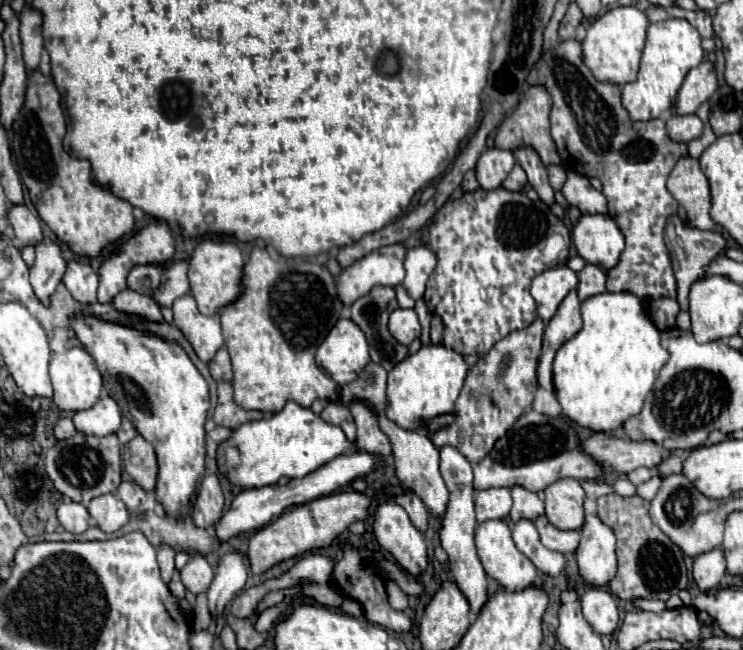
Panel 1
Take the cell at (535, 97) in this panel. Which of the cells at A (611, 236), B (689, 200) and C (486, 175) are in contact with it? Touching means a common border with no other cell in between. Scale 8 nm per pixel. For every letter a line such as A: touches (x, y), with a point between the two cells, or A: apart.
A: apart
B: apart
C: touches (502, 149)

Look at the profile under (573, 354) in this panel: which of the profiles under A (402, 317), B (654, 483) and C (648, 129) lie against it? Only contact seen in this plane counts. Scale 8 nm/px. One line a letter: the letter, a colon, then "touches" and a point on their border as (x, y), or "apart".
A: apart
B: apart
C: touches (626, 291)

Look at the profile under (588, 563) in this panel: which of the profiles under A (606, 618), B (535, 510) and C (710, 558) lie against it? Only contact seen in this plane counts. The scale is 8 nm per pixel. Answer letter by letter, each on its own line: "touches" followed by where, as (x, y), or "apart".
A: touches (598, 587)
B: apart
C: apart

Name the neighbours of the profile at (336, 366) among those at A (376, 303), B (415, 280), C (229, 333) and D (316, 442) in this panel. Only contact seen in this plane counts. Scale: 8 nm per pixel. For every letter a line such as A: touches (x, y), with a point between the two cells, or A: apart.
A: touches (363, 333)
B: apart
C: touches (317, 362)
D: apart

